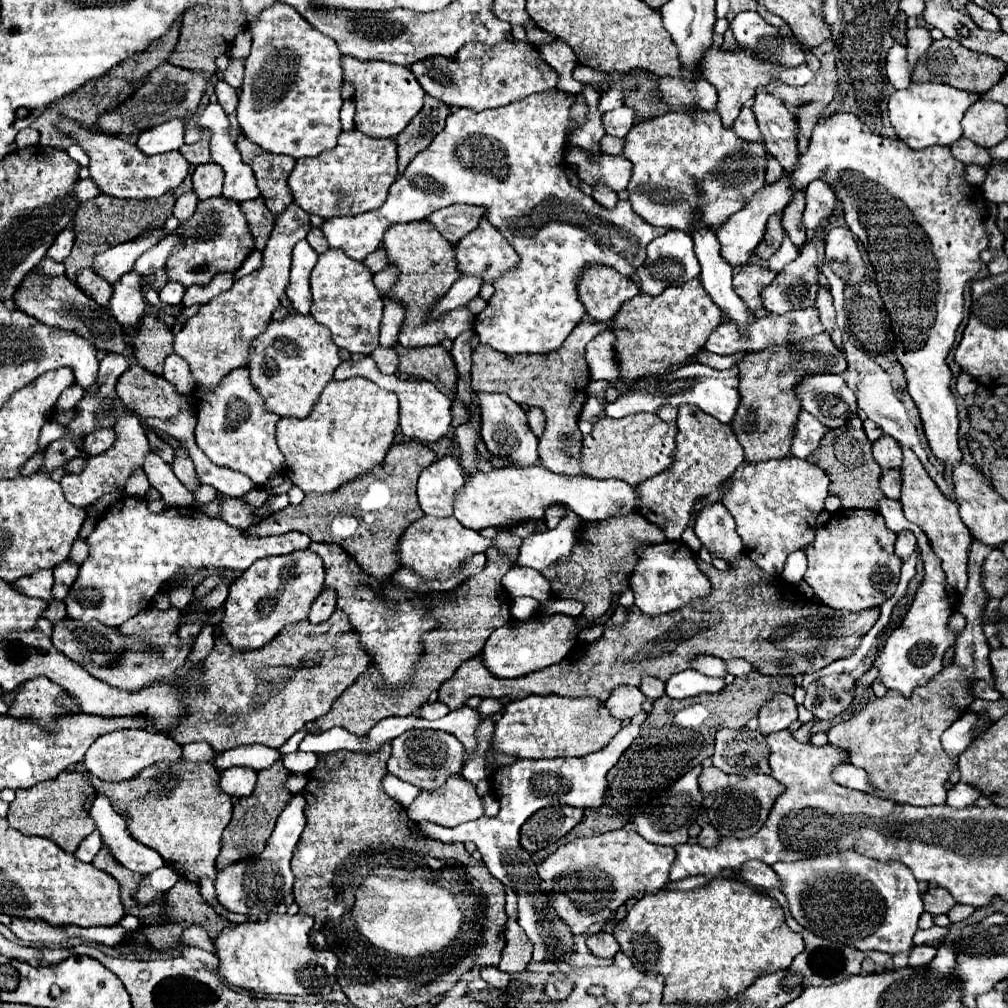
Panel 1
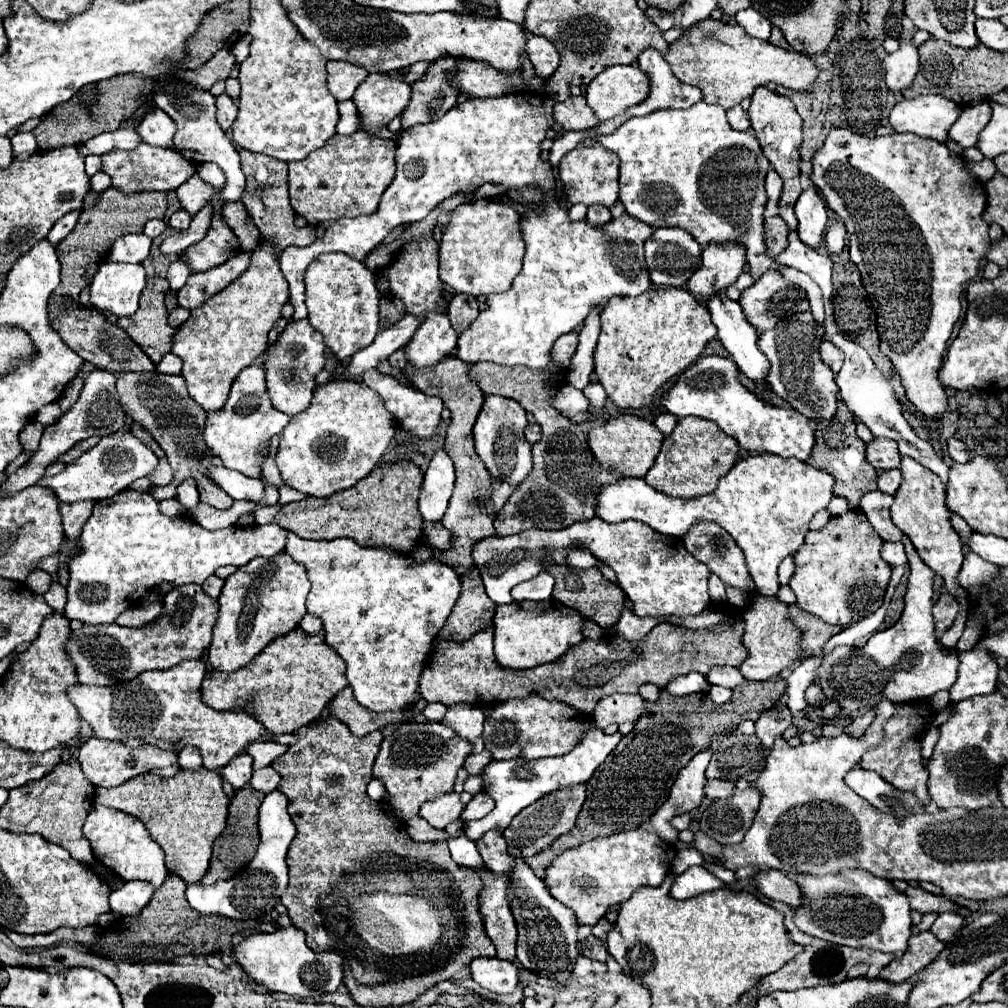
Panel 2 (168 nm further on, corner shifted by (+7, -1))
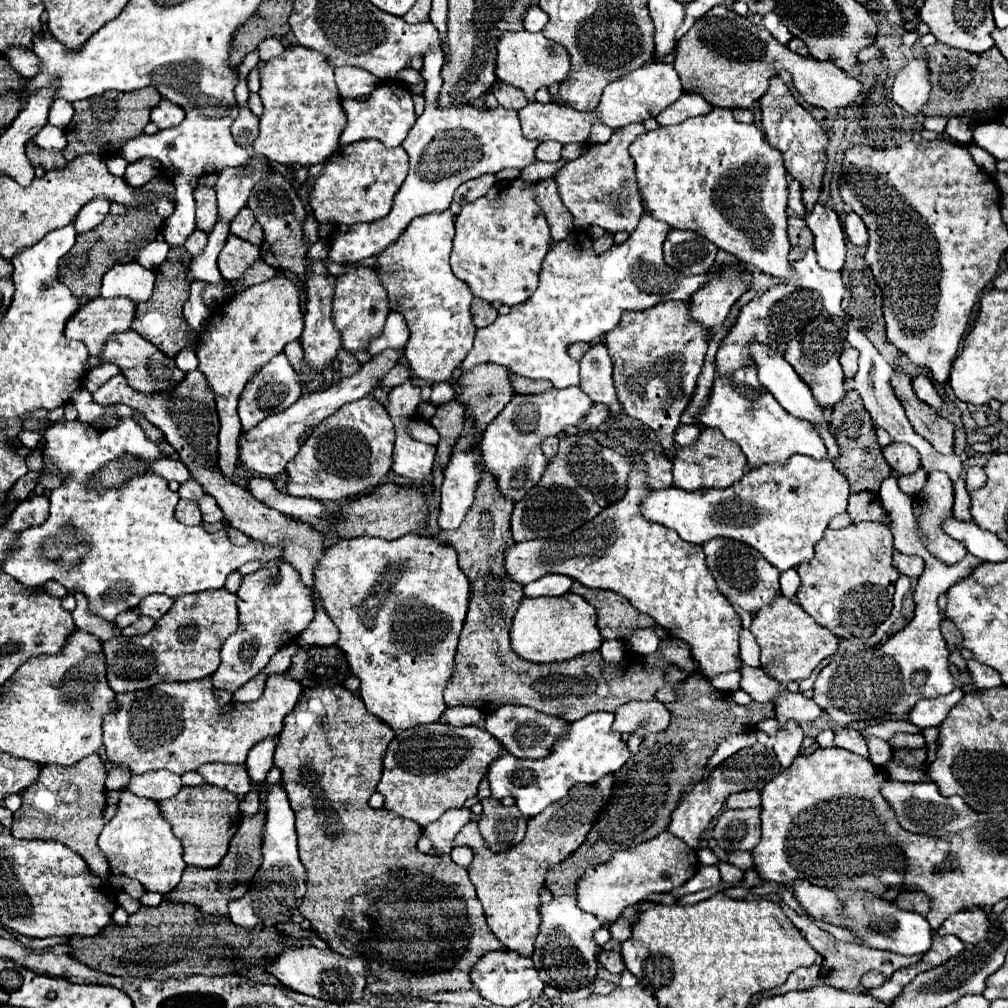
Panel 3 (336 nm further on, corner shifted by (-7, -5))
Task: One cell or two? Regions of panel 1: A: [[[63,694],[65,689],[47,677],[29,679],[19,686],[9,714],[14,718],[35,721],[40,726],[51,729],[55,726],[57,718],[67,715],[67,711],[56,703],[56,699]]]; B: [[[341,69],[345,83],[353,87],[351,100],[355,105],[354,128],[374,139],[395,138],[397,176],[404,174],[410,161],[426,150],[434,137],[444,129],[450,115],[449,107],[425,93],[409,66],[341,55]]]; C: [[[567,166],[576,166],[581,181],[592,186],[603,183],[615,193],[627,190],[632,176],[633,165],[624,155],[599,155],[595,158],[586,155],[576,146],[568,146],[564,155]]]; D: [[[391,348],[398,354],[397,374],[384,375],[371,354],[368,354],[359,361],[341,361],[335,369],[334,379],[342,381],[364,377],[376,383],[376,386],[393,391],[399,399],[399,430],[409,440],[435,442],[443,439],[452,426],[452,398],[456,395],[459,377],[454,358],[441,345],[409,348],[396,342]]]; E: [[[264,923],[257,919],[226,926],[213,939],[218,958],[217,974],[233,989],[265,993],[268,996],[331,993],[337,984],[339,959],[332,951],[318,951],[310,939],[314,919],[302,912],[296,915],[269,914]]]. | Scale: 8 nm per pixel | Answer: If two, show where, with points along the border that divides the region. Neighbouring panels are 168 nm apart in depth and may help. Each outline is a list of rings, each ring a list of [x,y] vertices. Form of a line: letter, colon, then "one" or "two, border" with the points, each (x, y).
A: one
B: two, border (427, 94), (424, 97), (419, 113), (394, 137)
C: one
D: two, border (397, 374), (428, 380), (451, 398)
E: one

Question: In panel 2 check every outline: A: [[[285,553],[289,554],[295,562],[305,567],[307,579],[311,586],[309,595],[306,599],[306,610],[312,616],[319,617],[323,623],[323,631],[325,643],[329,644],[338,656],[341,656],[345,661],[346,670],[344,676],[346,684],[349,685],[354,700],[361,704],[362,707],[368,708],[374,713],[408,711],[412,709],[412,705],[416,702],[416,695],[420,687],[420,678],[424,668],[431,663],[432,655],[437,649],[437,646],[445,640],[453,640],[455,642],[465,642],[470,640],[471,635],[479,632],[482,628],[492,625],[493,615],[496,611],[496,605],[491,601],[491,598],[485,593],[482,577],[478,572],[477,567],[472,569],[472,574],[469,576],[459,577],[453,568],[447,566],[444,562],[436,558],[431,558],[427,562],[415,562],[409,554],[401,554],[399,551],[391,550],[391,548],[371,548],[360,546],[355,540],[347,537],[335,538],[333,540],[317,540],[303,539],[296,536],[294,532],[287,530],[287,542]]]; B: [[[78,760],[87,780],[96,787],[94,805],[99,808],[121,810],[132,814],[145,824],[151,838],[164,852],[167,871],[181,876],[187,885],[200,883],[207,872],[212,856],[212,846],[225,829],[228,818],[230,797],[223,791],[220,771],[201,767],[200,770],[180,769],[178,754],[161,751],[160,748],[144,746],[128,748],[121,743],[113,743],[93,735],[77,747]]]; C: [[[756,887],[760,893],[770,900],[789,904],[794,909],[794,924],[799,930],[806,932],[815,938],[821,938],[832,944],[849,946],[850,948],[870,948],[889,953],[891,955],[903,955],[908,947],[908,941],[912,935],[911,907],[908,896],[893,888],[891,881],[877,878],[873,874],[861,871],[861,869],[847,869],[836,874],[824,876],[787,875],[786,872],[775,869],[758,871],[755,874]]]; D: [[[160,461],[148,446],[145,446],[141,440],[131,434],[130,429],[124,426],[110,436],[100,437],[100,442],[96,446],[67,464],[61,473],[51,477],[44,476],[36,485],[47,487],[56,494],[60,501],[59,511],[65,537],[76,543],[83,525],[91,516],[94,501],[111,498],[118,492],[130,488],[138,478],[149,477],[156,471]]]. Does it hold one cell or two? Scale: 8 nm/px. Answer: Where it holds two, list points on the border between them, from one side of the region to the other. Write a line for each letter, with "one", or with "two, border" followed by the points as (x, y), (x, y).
A: two, border (461, 577), (461, 587), (458, 596), (435, 638), (437, 645)
B: two, border (179, 768), (178, 772), (170, 777), (148, 772), (126, 779), (119, 785), (96, 787)
C: two, border (795, 876), (794, 878), (799, 885), (803, 897), (800, 904), (794, 909)
D: two, border (93, 501), (76, 501), (60, 502)

